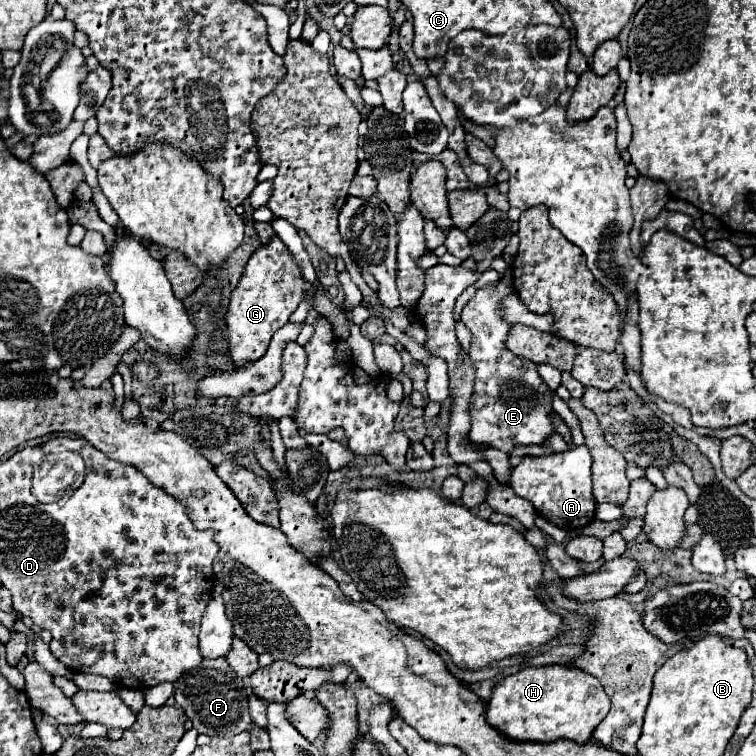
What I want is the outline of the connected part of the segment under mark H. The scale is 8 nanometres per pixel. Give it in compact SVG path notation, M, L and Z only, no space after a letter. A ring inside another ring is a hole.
M549 664L537 668L523 668L505 676L487 702L487 722L519 742L553 742L567 738L577 744L585 744L591 738L595 726L609 712L609 696L601 682L567 664Z

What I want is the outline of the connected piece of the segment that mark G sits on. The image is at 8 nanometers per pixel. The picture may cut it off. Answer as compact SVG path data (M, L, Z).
M273 236L267 244L259 246L249 258L237 288L231 292L231 302L225 316L233 362L237 366L245 366L247 362L261 358L273 334L283 324L287 324L289 316L295 312L305 294L307 288L303 280L303 270L295 256L287 250L285 242L279 236Z

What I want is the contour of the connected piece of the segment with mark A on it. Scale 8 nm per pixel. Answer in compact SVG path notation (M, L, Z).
M569 446L565 452L555 452L547 456L523 456L521 464L513 468L509 486L519 498L529 500L535 510L549 522L557 524L563 530L577 530L595 520L595 498L591 492L591 454L585 446Z

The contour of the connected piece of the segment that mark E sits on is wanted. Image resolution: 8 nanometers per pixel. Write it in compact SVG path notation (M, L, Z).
M499 282L493 288L477 290L477 294L467 302L461 312L461 322L473 334L469 360L475 370L475 380L469 402L469 440L505 452L511 452L511 448L517 444L541 444L549 434L555 432L549 420L549 412L553 410L551 388L537 374L537 364L517 358L505 348L511 324L501 320L499 302L511 292L515 290L505 282Z

